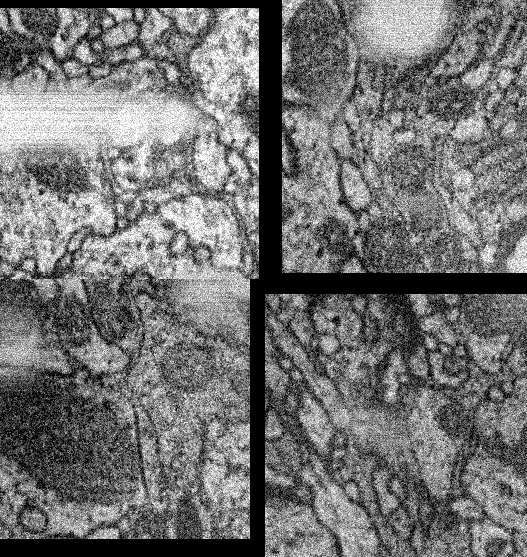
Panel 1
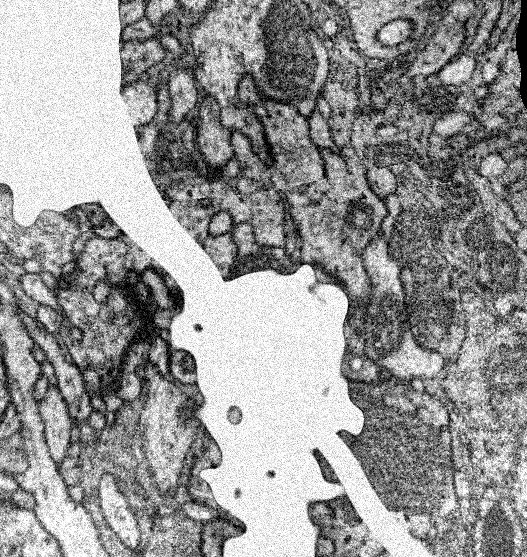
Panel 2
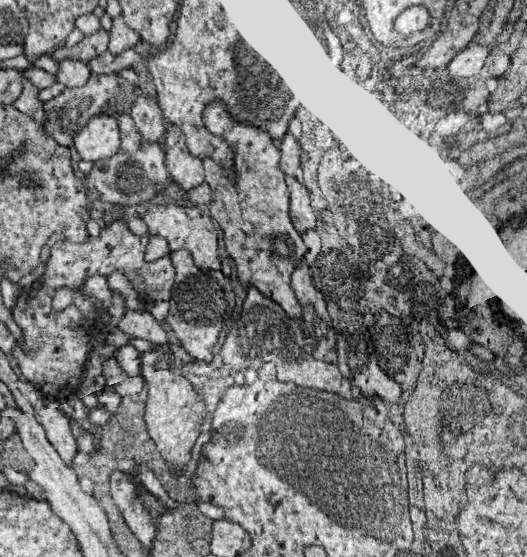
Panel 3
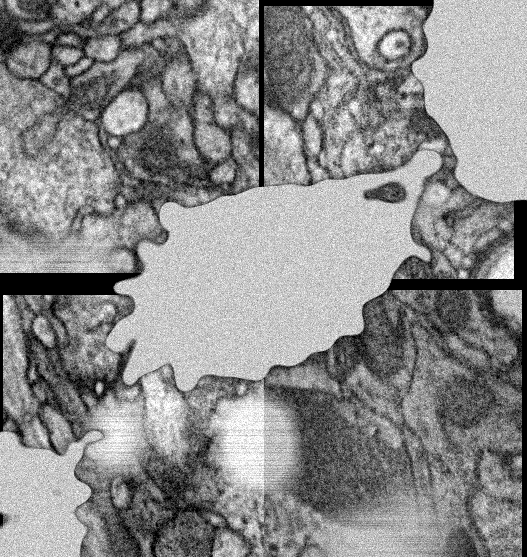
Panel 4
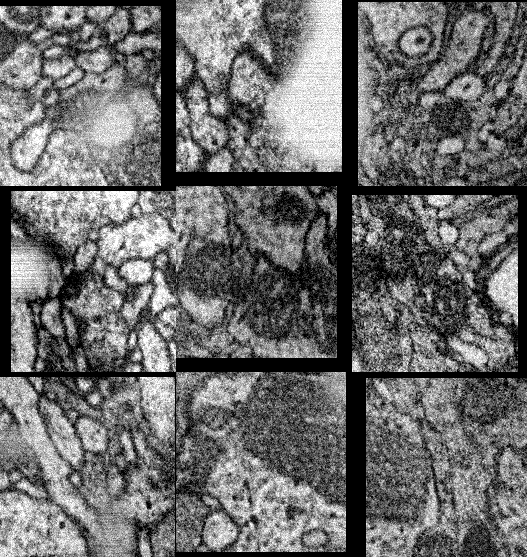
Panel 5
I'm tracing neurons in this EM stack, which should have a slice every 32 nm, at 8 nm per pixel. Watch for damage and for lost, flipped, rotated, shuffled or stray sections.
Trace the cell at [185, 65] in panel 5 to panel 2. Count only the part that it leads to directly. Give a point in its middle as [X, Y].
[183, 89]

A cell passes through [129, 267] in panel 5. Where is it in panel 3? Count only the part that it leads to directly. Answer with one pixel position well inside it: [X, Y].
[96, 287]

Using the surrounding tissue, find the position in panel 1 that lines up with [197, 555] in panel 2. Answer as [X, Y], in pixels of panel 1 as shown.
[467, 554]

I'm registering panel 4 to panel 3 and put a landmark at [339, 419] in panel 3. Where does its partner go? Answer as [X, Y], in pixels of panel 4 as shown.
[331, 420]

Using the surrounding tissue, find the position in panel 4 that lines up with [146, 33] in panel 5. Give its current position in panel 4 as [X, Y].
[156, 21]

